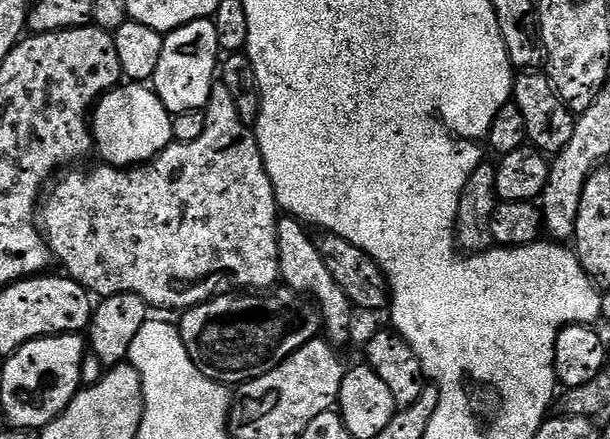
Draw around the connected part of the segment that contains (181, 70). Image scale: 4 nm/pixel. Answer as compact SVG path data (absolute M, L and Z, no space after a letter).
M210 19L186 23L165 36L162 56L158 58L158 67L150 82L151 88L173 115L203 110L212 94L212 86L217 84L221 57L218 31L214 31L214 23Z

